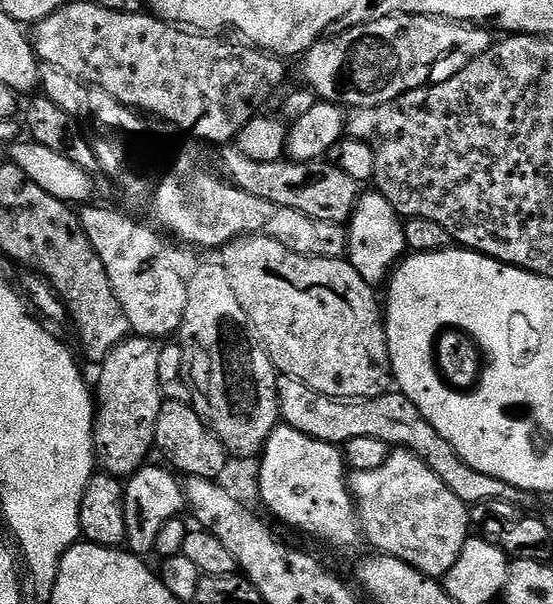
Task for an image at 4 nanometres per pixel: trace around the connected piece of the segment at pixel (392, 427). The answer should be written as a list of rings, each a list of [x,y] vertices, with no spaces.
[[[279,374],[277,377],[277,400],[279,416],[286,425],[297,428],[297,432],[305,432],[313,440],[328,442],[330,446],[340,448],[349,440],[358,440],[361,436],[373,436],[373,440],[381,440],[389,448],[407,450],[415,454],[433,473],[461,500],[468,508],[482,502],[508,502],[520,508],[526,508],[533,501],[532,495],[513,484],[505,484],[505,480],[497,480],[493,476],[485,476],[475,468],[469,468],[457,456],[455,449],[437,433],[421,416],[417,404],[398,392],[385,392],[376,398],[344,400],[330,398],[321,392],[313,392],[301,380],[293,380],[289,376]]]

